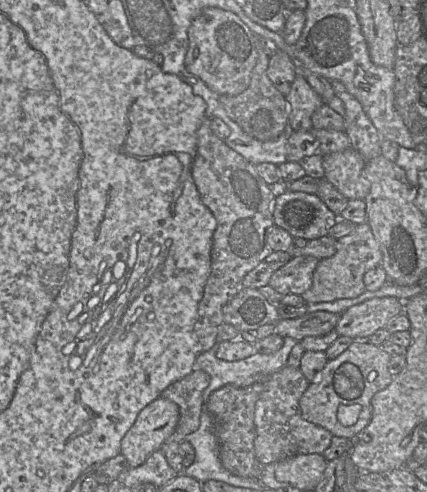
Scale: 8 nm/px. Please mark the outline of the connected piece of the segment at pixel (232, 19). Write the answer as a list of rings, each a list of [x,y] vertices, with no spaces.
[[[207,7],[188,29],[189,47],[185,56],[185,68],[217,95],[238,95],[250,84],[258,58],[258,38],[260,36],[254,34],[235,13]]]

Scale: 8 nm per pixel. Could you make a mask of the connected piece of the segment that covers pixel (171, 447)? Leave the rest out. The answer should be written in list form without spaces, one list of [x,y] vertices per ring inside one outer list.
[[[200,369],[169,385],[161,397],[178,405],[180,417],[176,429],[161,446],[161,450],[170,465],[178,474],[184,466],[180,454],[180,445],[186,437],[198,429],[203,406],[203,392],[210,383],[209,375]]]

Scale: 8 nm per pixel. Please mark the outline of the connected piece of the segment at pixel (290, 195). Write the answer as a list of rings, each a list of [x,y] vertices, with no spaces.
[[[284,188],[276,190],[274,225],[283,228],[292,237],[309,241],[328,235],[337,220],[338,216],[316,194]]]

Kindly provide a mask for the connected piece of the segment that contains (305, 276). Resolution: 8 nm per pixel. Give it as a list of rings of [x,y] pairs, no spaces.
[[[295,256],[272,275],[269,285],[284,295],[303,295],[313,283],[313,274],[320,260],[312,256]]]

